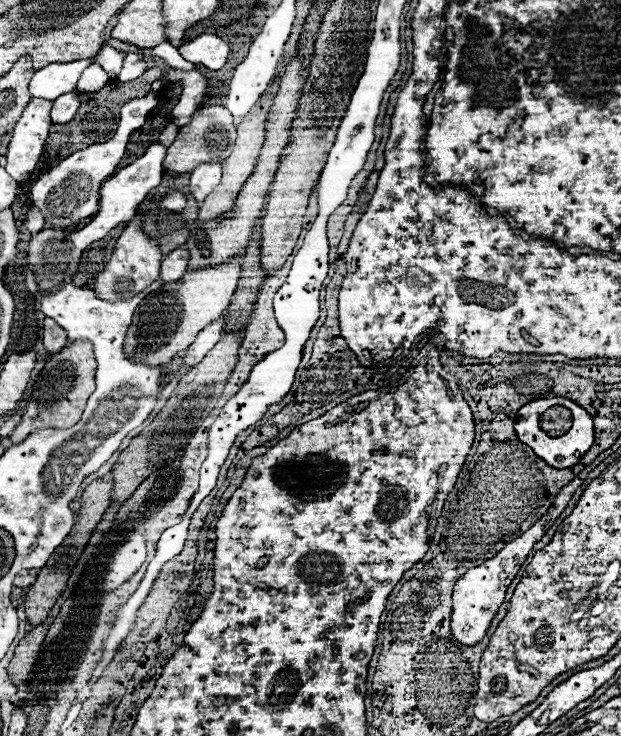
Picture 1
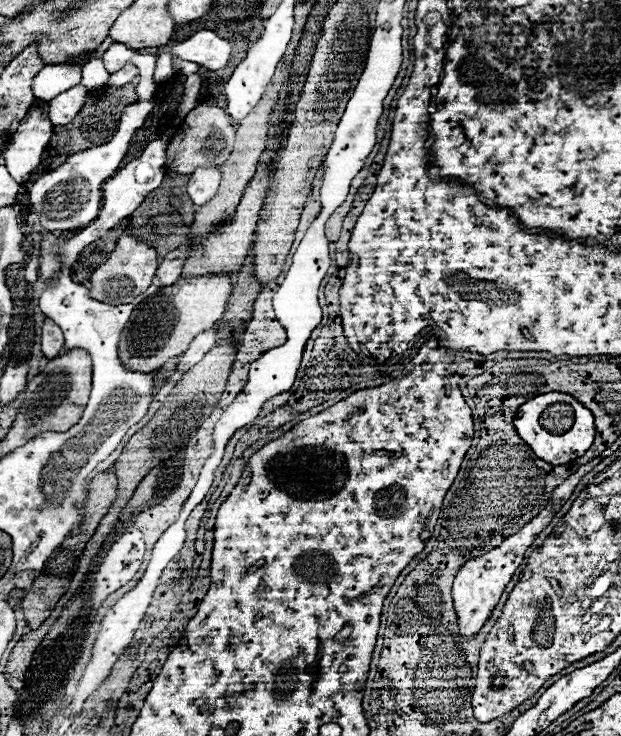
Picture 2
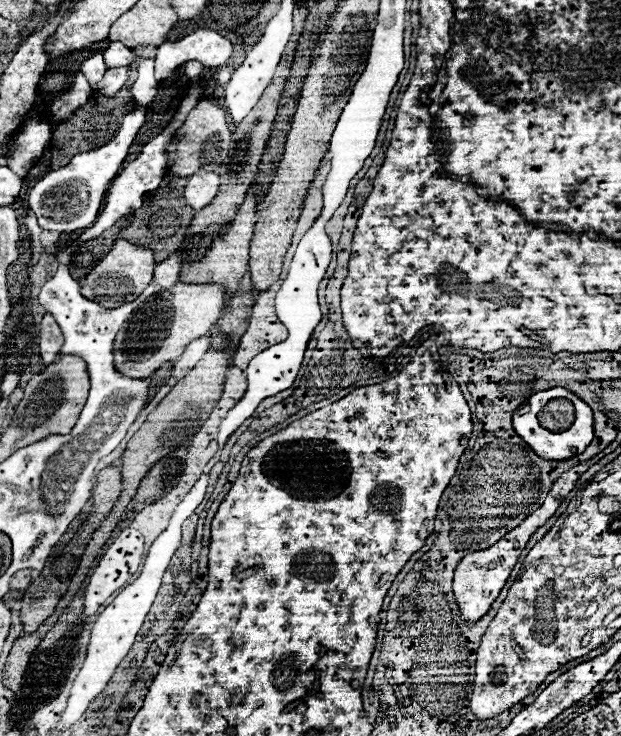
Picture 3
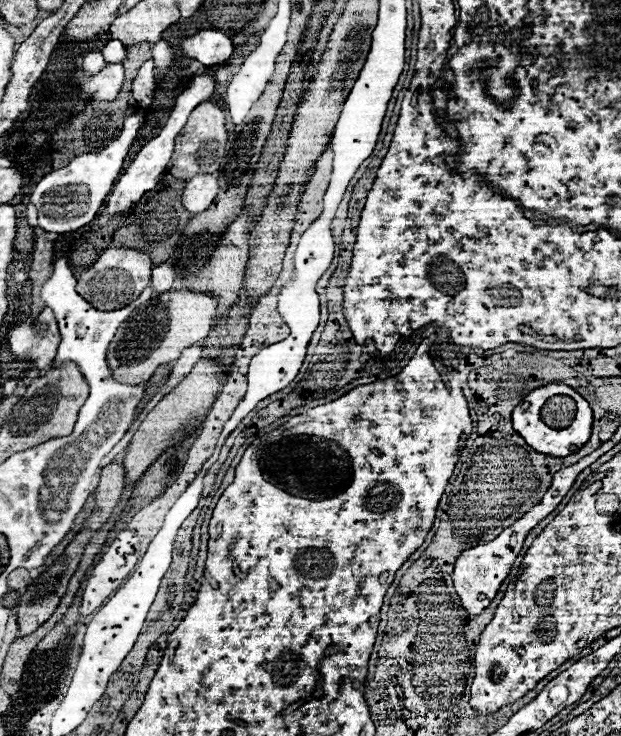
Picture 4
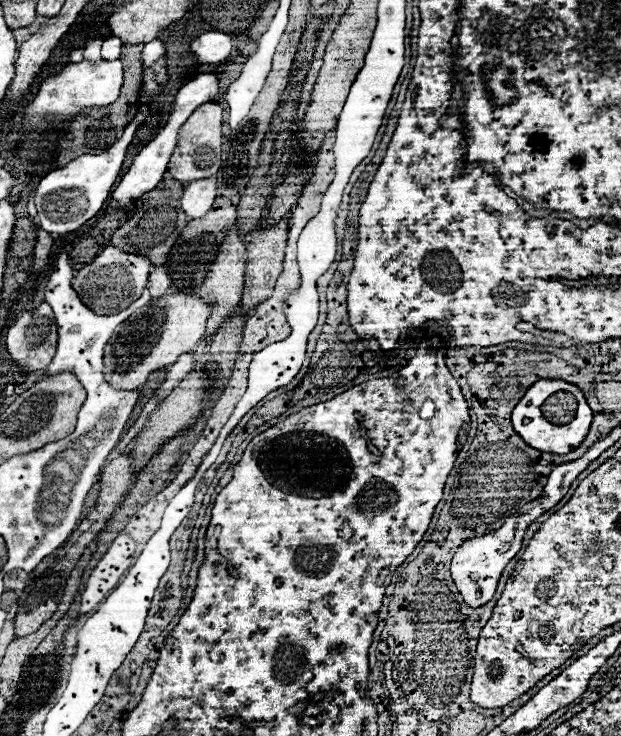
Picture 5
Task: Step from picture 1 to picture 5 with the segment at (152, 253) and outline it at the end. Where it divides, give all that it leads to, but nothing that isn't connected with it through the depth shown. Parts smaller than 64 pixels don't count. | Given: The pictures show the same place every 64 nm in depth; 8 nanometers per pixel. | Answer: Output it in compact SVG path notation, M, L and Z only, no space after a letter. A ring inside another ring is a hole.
M106 246L102 254L94 258L94 262L84 266L72 278L72 288L78 292L80 300L92 312L108 316L108 314L116 314L128 308L142 294L142 290L148 284L150 270L152 270L152 264L148 258L138 258L138 254L126 254L122 250L114 250L112 246Z

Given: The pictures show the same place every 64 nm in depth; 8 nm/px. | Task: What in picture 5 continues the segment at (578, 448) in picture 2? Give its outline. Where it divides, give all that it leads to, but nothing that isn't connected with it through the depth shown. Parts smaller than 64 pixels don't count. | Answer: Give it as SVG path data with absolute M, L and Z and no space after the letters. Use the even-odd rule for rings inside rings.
M538 380L538 382L534 382L534 384L526 390L524 398L516 404L516 408L514 408L514 412L512 412L514 430L522 436L522 440L528 442L530 446L538 448L538 450L546 450L546 452L554 452L554 454L566 454L566 452L570 452L574 446L578 446L578 444L584 440L584 434L588 432L590 422L592 422L592 410L590 410L590 406L588 406L588 402L586 402L582 390L580 390L578 386L574 386L574 384L570 384L570 382L564 382L564 380ZM558 390L572 392L572 394L578 398L578 412L576 412L574 420L568 422L566 426L556 426L556 424L548 422L548 420L542 416L542 412L540 412L540 406L544 404L544 400L546 400L548 396L552 396L554 392L558 392Z

